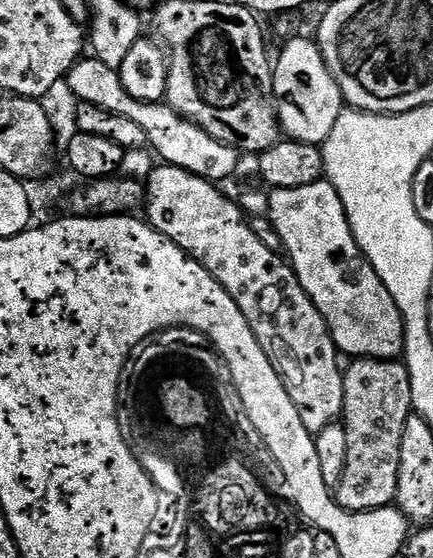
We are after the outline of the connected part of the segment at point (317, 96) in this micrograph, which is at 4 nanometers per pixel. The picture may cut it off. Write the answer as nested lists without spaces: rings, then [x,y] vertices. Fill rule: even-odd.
[[[311,37],[292,38],[284,46],[280,59],[275,59],[272,71],[272,97],[276,99],[276,117],[280,119],[281,131],[293,142],[305,142],[311,146],[320,146],[332,135],[334,124],[346,103],[334,76],[326,68],[319,45]]]

